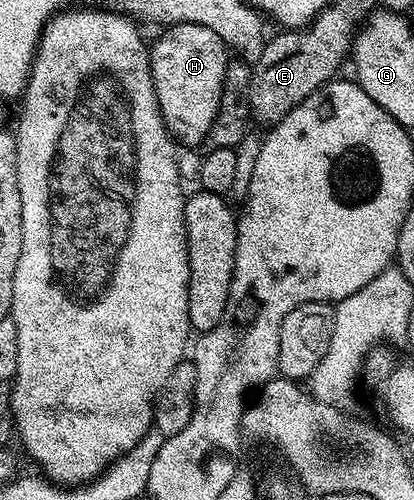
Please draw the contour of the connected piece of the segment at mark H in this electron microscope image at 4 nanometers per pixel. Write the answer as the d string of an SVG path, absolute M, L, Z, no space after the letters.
M174 23L165 31L168 32L150 47L152 80L160 116L168 126L168 134L177 144L199 148L210 133L210 125L218 113L230 52L222 37L206 29L206 25Z

